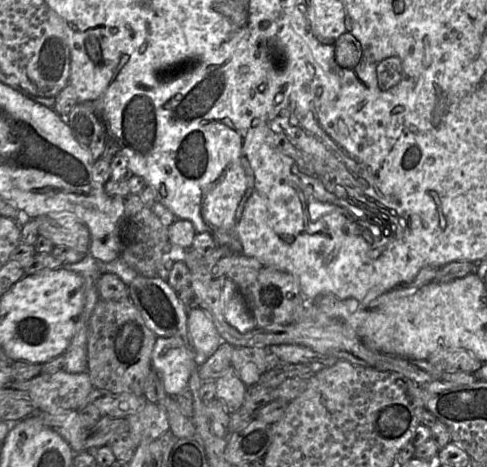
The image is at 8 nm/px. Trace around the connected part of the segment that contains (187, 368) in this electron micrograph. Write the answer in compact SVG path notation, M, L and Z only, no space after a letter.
M157 337L152 367L169 396L176 396L188 386L195 366L195 352L179 337Z

